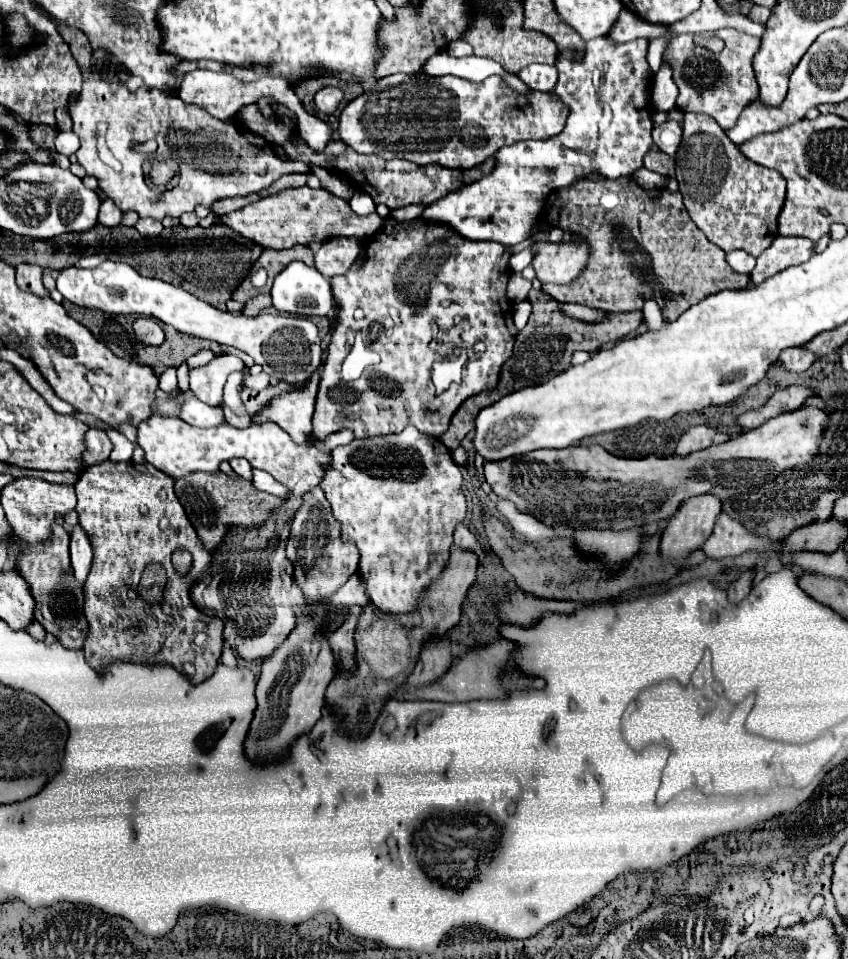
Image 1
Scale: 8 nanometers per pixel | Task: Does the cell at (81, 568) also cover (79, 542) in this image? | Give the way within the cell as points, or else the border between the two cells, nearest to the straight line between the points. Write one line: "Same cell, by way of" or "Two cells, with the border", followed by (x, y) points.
Same cell, by way of (83, 555)

